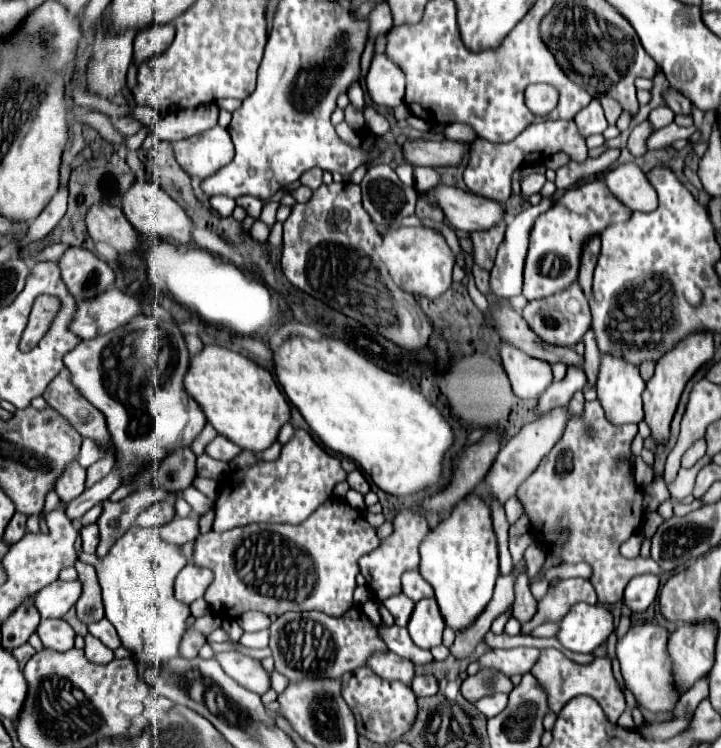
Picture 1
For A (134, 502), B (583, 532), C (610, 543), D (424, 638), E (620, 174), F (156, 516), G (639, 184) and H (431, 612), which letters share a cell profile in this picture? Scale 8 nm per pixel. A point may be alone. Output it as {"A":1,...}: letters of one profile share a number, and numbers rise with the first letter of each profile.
{"A":1,"B":2,"C":2,"D":3,"E":4,"F":5,"G":4,"H":3}

